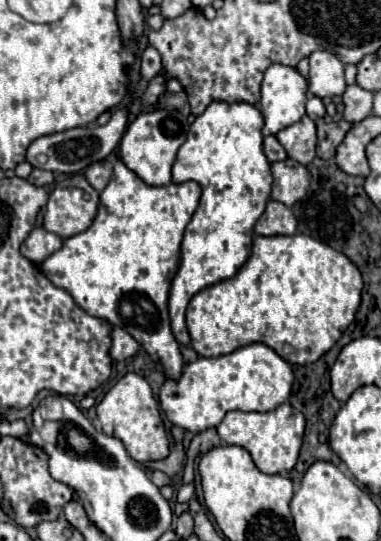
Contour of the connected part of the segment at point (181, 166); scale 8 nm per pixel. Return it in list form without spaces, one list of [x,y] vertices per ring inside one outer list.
[[[213,102],[201,116],[195,118],[185,144],[177,152],[177,160],[173,164],[173,182],[181,184],[181,182],[193,180],[201,186],[201,202],[199,202],[199,208],[195,210],[191,222],[185,228],[185,236],[181,242],[179,270],[173,278],[171,292],[169,292],[171,330],[179,344],[185,344],[185,346],[191,344],[191,338],[189,338],[189,332],[185,326],[185,310],[187,310],[189,300],[199,290],[235,276],[237,270],[249,258],[253,226],[259,220],[261,212],[265,210],[265,204],[269,202],[269,194],[271,194],[271,186],[273,186],[269,162],[267,162],[267,158],[263,154],[263,146],[261,146],[263,144],[261,128],[263,128],[263,116],[257,106],[251,106],[245,102],[237,102],[237,104]]]

